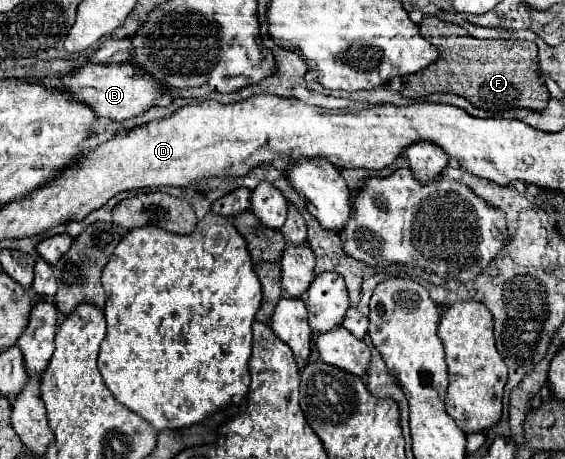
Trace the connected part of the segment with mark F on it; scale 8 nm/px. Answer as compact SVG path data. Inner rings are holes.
M447 36L447 38L427 38L437 50L439 58L425 70L417 74L409 74L403 78L401 96L405 98L423 98L433 92L451 92L469 100L475 108L489 110L489 112L505 112L511 108L529 108L541 110L549 102L549 92L539 76L539 60L537 60L537 46L527 40L477 40L471 36Z

